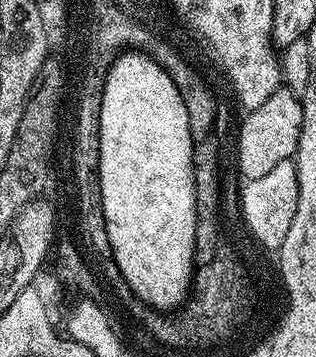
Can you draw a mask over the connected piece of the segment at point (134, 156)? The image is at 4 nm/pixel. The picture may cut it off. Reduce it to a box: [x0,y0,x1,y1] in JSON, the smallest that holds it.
[104,58,196,312]

